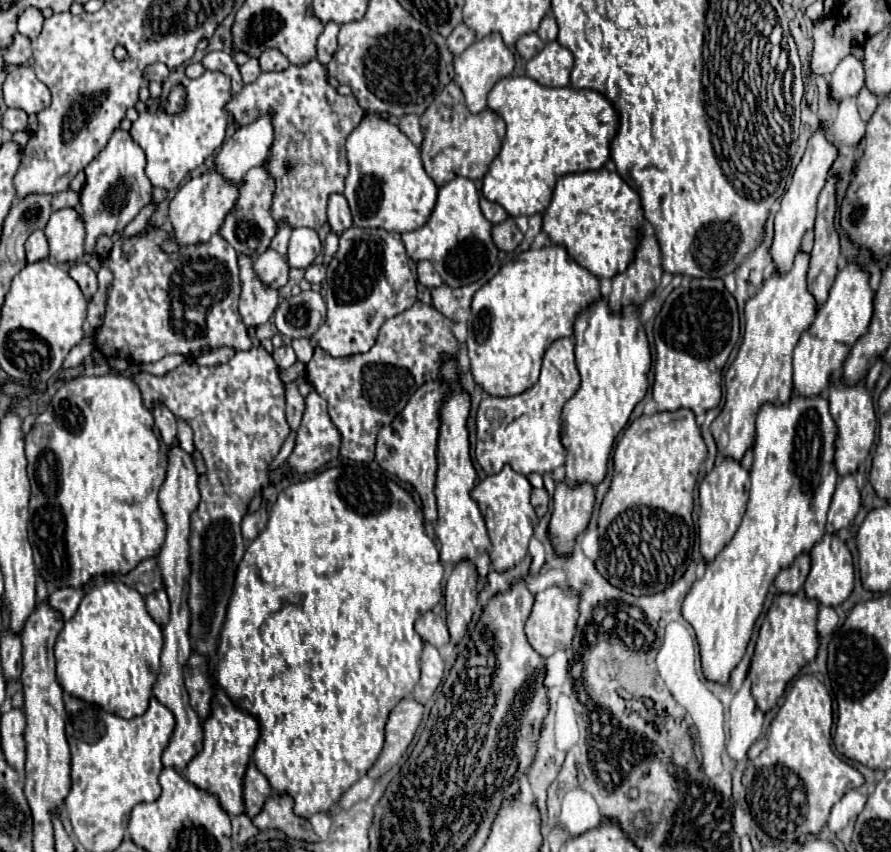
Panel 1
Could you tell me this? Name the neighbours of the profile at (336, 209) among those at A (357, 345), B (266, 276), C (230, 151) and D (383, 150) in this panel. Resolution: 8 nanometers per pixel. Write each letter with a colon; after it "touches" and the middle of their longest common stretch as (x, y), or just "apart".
A: touches (346, 230)
B: apart
C: apart
D: touches (348, 207)

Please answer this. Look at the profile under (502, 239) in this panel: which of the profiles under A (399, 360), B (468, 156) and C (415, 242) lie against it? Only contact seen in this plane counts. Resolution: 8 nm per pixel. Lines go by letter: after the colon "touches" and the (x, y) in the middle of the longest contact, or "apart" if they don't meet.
A: apart
B: apart
C: touches (493, 241)

